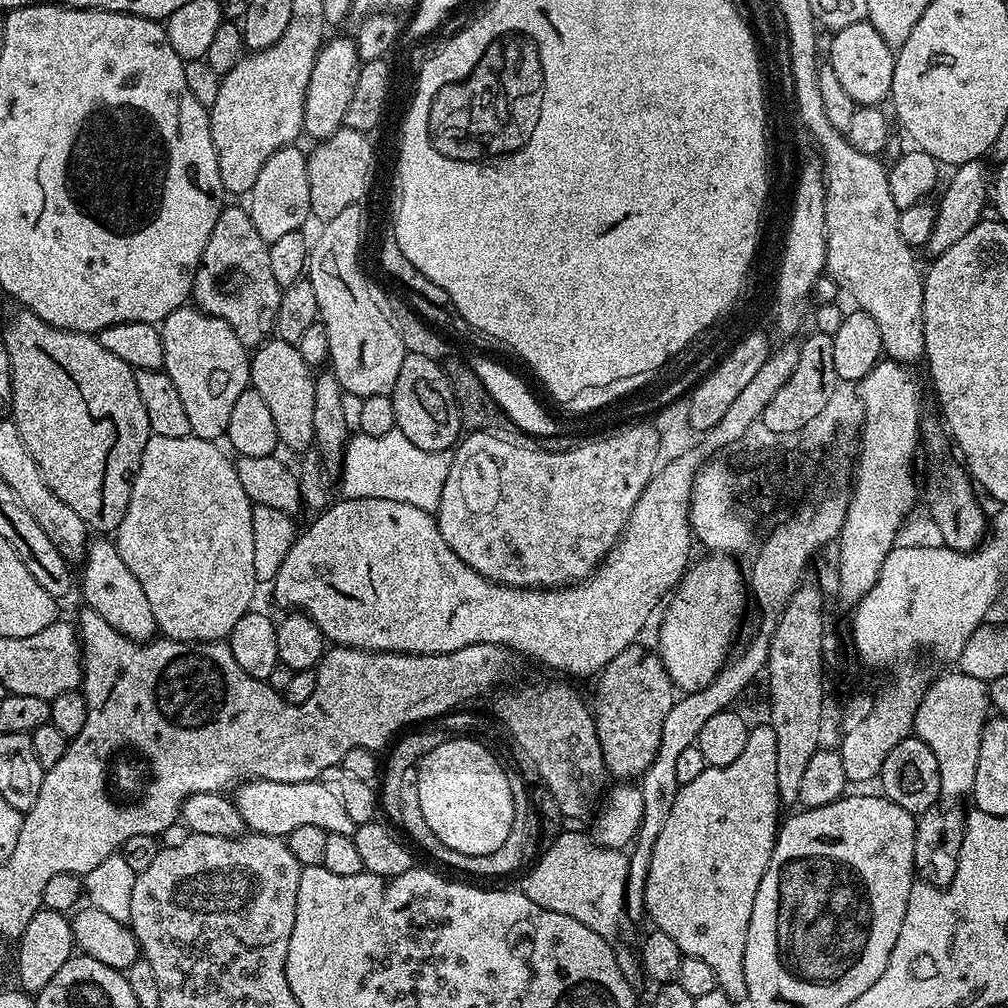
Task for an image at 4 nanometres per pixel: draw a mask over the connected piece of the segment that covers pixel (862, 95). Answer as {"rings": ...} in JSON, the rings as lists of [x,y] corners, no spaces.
{"rings":[[[867,19],[854,22],[854,26],[835,29],[832,41],[828,44],[827,63],[832,65],[838,82],[842,82],[846,94],[858,106],[880,106],[891,97],[894,82],[896,52],[885,42]]]}

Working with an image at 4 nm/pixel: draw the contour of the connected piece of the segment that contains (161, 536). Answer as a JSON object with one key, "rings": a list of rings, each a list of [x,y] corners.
{"rings":[[[149,435],[146,450],[142,450],[142,462],[136,471],[136,477],[130,490],[130,502],[126,506],[126,514],[122,522],[116,527],[114,543],[118,554],[122,554],[122,562],[130,566],[130,574],[138,578],[146,599],[150,601],[150,610],[154,610],[154,622],[157,629],[167,639],[181,640],[182,642],[221,642],[227,641],[228,635],[234,630],[238,618],[242,618],[253,607],[252,599],[256,596],[258,581],[254,574],[254,522],[252,521],[252,500],[242,490],[242,482],[238,482],[238,470],[233,457],[220,449],[219,443],[203,440],[197,436],[186,438],[162,438]]]}

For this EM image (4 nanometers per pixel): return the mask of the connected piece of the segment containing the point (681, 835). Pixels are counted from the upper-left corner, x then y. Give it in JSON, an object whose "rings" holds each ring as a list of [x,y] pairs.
{"rings":[[[761,722],[757,728],[755,725],[749,731],[746,738],[746,750],[742,750],[742,754],[738,754],[738,758],[734,758],[734,762],[730,762],[730,766],[725,768],[713,768],[710,766],[705,772],[698,774],[698,778],[694,778],[694,782],[681,784],[678,794],[674,798],[674,806],[670,809],[670,815],[667,816],[666,823],[662,825],[658,840],[654,842],[654,850],[650,854],[648,880],[645,882],[644,912],[646,916],[652,919],[651,927],[657,932],[667,934],[683,955],[702,958],[702,962],[707,962],[710,970],[714,970],[717,989],[723,991],[726,997],[730,998],[737,1006],[743,1005],[748,999],[746,966],[744,965],[746,938],[750,930],[750,918],[754,914],[754,898],[758,898],[758,886],[766,874],[766,866],[772,857],[772,851],[776,845],[778,821],[781,819],[782,805],[779,796],[776,795],[778,790],[778,770],[774,766],[777,755],[778,746],[776,745],[776,735],[772,725],[767,722]]]}

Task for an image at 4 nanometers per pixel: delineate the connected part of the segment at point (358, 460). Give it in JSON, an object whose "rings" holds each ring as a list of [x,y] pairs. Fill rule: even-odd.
{"rings":[[[395,427],[381,436],[356,434],[344,450],[344,467],[339,473],[340,488],[347,498],[390,498],[435,513],[442,502],[442,486],[450,474],[452,452],[421,450]]]}

